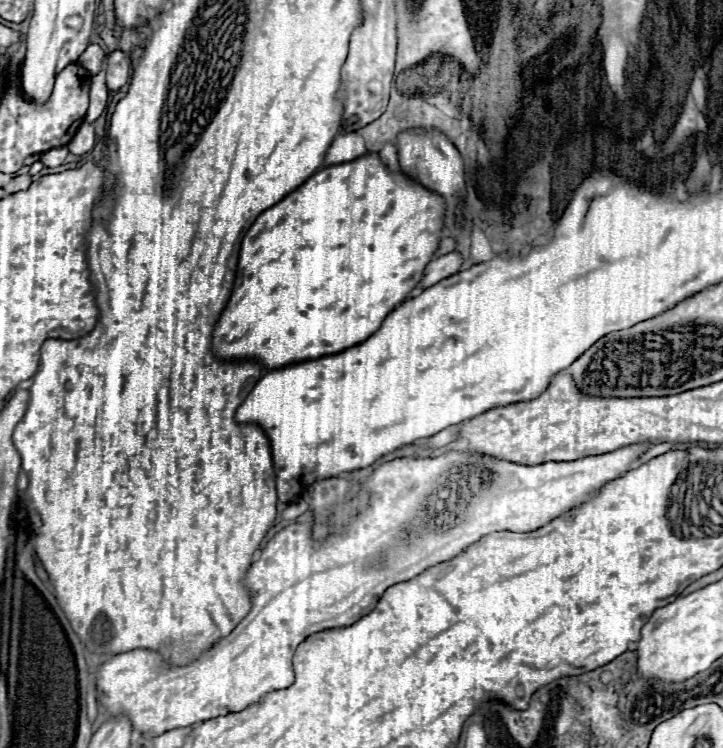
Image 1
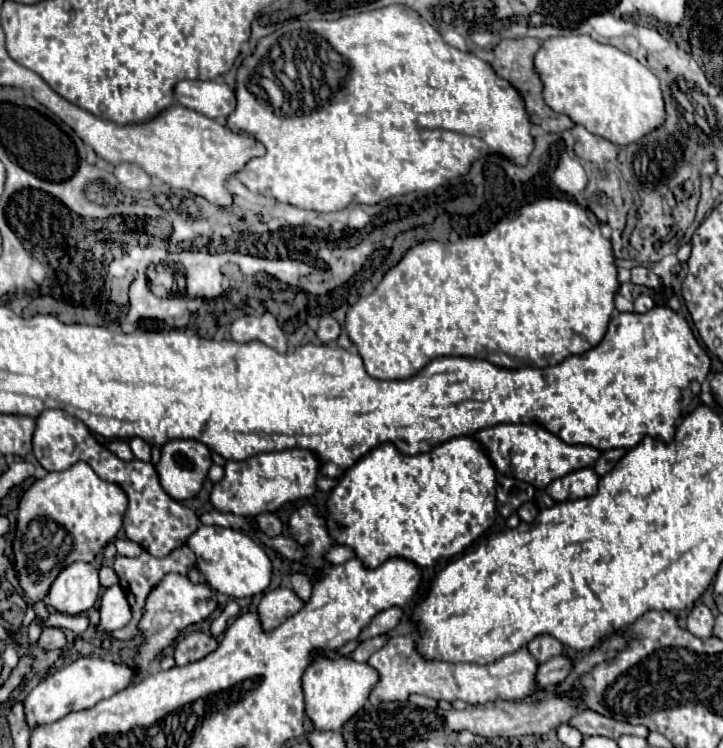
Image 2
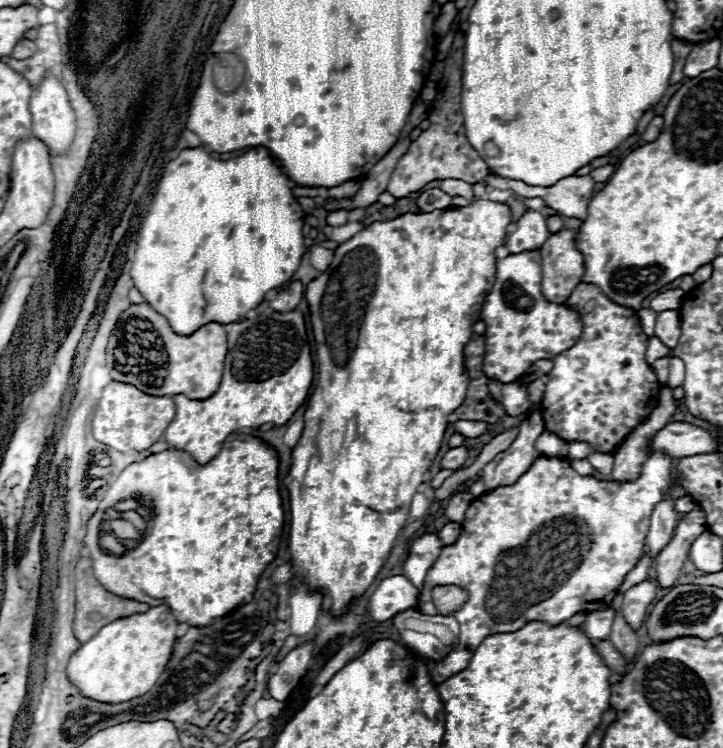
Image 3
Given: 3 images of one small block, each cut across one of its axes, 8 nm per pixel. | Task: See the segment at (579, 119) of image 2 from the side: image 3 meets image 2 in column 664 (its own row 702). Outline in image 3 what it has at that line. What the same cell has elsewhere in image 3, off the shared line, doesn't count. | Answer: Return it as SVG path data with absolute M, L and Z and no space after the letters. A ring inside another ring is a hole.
M166 604L152 606L146 612L118 618L98 630L84 642L68 662L68 678L84 696L98 702L126 702L146 694L164 672L176 640L188 630L186 623L176 622Z

